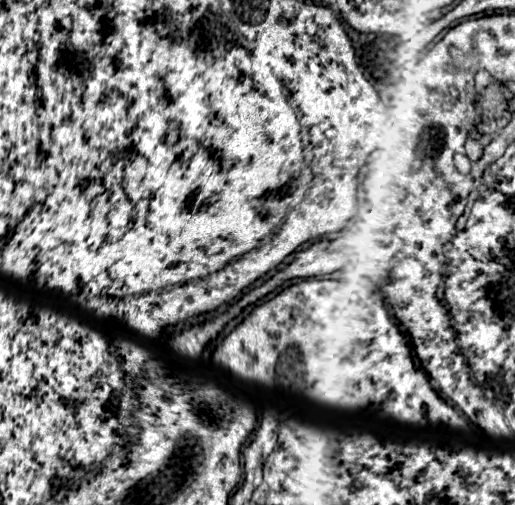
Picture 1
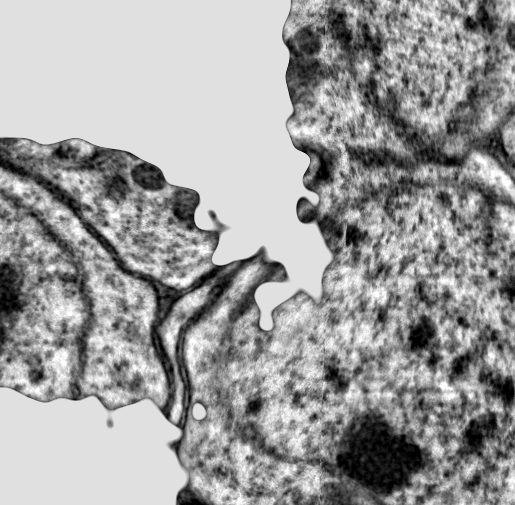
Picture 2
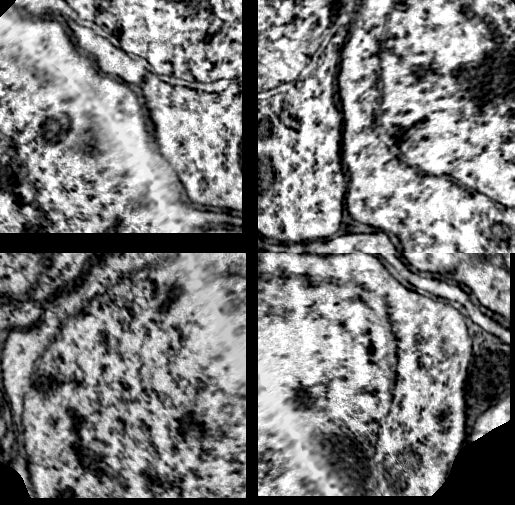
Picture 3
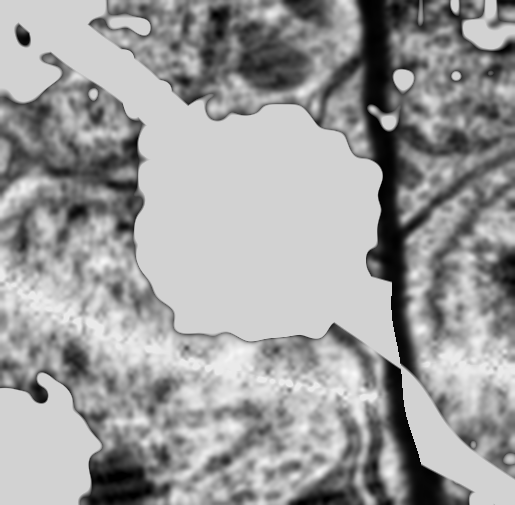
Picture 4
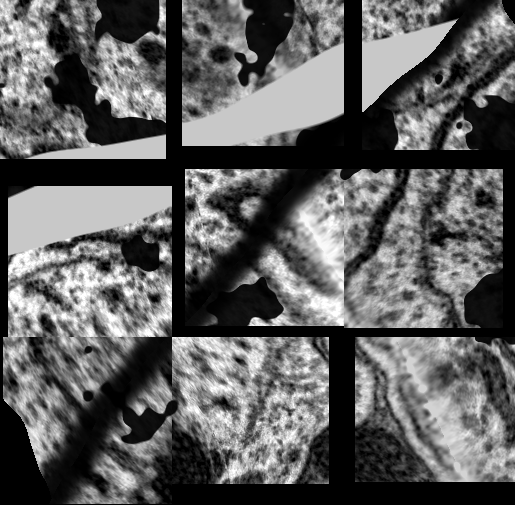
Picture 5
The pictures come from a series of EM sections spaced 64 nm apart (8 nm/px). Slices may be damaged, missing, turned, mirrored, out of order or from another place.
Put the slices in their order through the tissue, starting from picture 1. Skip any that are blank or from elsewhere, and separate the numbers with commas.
1, 4, 2, 3, 5

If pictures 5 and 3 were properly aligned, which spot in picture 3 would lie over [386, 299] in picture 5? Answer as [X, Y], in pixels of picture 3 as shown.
[392, 209]

